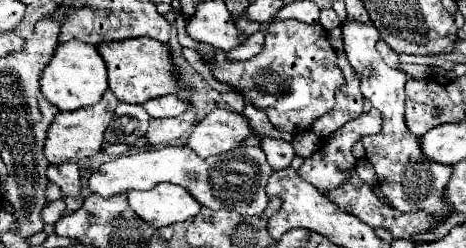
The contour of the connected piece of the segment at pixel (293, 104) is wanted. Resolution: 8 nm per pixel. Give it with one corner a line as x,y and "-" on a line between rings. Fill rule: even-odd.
283,20
283,22
273,22
271,28
267,30
265,46
263,50
253,56
251,60
245,62
217,62
217,68
213,70
217,80
223,80
227,84
239,86
245,96
259,108
263,108
271,120
271,124
279,130
285,132
301,132
309,130
315,118
321,114
329,112
335,104
335,92
343,86
343,74
341,68
337,66
337,54
327,42
325,28
321,24
301,24
299,20

